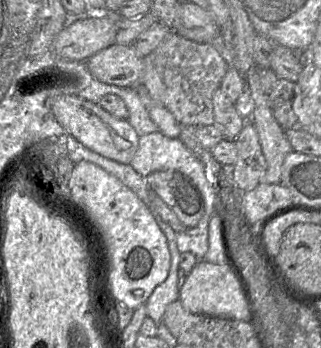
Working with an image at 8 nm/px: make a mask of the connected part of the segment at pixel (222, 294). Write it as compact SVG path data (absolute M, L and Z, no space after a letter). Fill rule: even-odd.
M198 260L179 291L179 300L185 310L194 314L253 321L253 310L243 282L226 263L218 265Z

